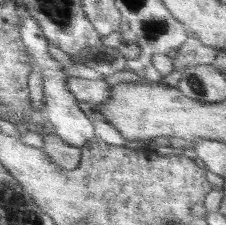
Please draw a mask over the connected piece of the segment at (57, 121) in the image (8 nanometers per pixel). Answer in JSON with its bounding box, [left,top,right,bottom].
[22,16,95,149]

